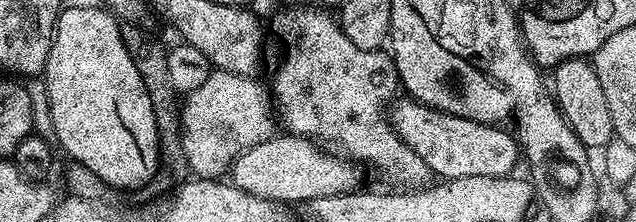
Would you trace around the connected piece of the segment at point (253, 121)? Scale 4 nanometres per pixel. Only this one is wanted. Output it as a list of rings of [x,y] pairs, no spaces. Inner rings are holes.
[[[214,70],[208,82],[203,82],[181,101],[182,153],[187,169],[195,177],[221,177],[236,157],[275,135],[276,116],[272,111],[272,97],[256,81],[254,76],[237,76]]]

